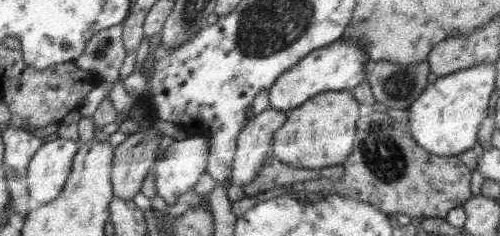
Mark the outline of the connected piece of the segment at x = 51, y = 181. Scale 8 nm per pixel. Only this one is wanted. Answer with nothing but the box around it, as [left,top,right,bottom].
[25,137,79,204]

